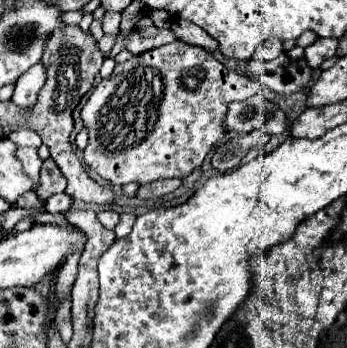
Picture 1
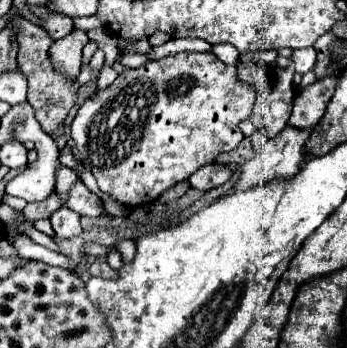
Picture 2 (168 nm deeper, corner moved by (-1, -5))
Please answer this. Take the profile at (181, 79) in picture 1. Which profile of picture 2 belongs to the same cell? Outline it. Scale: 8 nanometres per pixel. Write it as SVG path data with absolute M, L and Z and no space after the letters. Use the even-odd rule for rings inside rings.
M177 52L173 56L147 62L145 66L139 66L139 68L125 68L109 88L97 90L79 108L79 112L77 112L77 116L71 124L71 138L77 142L77 148L79 148L79 154L81 154L81 164L97 178L99 190L113 196L113 198L117 198L125 206L139 206L139 204L155 202L161 192L165 192L167 188L171 188L173 184L177 184L181 180L187 180L201 166L215 162L215 158L219 154L235 150L239 146L239 142L243 140L243 134L241 134L237 124L251 116L251 108L255 104L255 98L257 98L257 90L251 84L245 84L237 78L237 68L235 66L225 66L221 60L215 58L215 54L211 54L211 52Z

